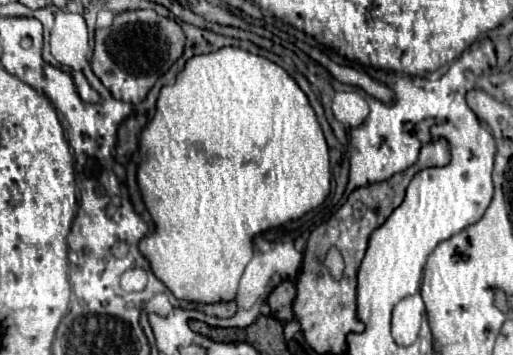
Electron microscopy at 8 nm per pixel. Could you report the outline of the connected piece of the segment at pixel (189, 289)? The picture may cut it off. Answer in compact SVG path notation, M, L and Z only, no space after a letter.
M220 48L212 54L194 56L186 62L186 68L176 76L172 86L164 86L160 90L160 98L156 102L156 116L154 120L142 130L140 136L140 166L138 166L138 186L144 198L144 204L152 216L154 228L148 236L140 240L140 252L148 260L154 276L164 282L178 300L196 302L196 304L218 304L218 302L232 302L236 296L238 280L246 262L250 262L254 254L254 240L258 234L282 226L290 220L302 218L306 212L318 208L326 196L330 194L330 160L328 160L328 146L322 134L322 128L316 120L314 110L308 104L306 94L300 86L274 62L268 58L250 54L242 48Z

